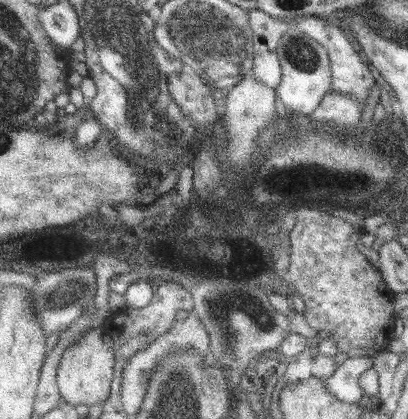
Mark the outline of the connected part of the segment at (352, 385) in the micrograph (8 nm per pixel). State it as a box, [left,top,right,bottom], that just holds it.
[325,356,372,400]

